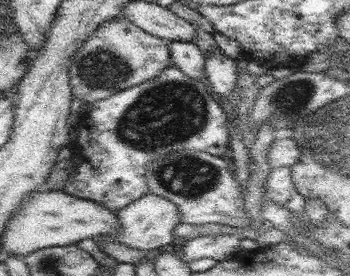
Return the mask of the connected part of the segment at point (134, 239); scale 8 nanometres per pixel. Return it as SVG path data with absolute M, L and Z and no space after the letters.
M151 192L117 211L117 218L119 218L117 233L111 231L106 236L113 238L115 242L139 249L141 252L171 243L175 239L175 225L181 223L179 222L177 206L166 198Z

